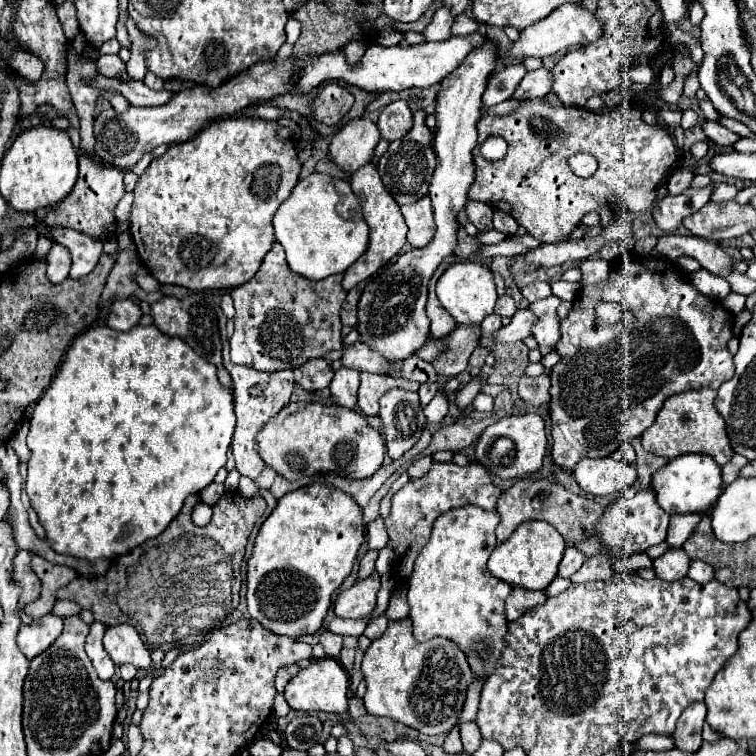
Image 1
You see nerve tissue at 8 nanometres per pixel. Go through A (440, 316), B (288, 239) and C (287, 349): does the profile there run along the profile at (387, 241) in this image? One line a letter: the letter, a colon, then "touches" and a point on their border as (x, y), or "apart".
A: apart
B: touches (365, 222)
C: touches (341, 284)

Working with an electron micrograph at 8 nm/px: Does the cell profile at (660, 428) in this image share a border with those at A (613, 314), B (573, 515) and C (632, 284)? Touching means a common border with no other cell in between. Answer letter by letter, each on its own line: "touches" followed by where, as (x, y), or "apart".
A: apart
B: apart
C: touches (670, 396)

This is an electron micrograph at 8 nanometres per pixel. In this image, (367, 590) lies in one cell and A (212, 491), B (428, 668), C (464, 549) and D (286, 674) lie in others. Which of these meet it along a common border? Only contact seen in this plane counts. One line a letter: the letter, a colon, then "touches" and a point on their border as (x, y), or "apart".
A: apart
B: apart
C: apart
D: apart

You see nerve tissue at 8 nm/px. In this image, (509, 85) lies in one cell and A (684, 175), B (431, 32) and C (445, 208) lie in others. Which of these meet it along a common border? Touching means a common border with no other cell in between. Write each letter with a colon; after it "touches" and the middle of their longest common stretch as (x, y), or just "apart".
A: apart
B: apart
C: touches (482, 94)

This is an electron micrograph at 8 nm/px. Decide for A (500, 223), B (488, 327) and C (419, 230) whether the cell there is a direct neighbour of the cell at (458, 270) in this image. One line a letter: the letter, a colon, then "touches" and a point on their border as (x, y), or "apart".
A: apart
B: touches (485, 316)
C: apart

